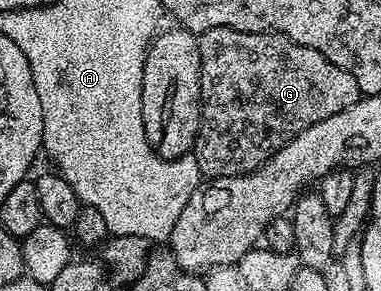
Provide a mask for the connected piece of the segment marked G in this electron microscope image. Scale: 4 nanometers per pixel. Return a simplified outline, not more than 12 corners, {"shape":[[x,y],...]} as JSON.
{"shape":[[284,34],[198,35],[208,179],[248,174],[361,97]]}

